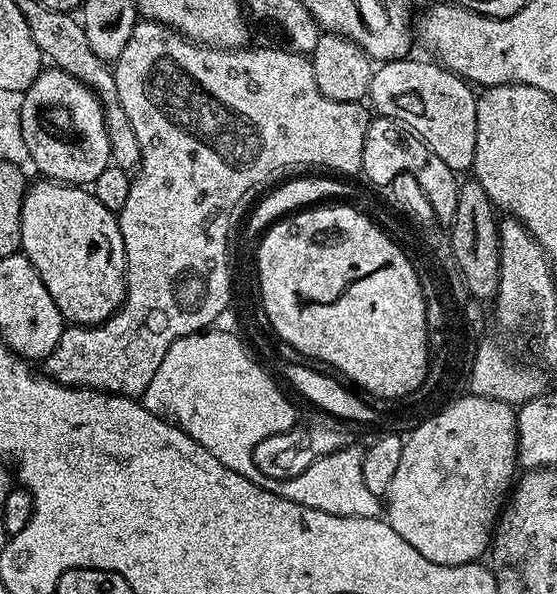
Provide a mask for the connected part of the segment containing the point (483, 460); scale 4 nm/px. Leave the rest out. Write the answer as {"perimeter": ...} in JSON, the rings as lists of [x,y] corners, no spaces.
{"perimeter":[[[458,396],[414,427],[410,438],[408,434],[402,443],[400,464],[396,467],[396,476],[392,476],[392,488],[384,496],[385,521],[429,562],[441,566],[477,562],[491,545],[494,527],[516,478],[514,466],[519,465],[519,460],[515,407],[491,398]]]}

